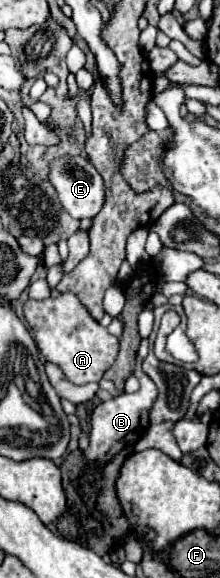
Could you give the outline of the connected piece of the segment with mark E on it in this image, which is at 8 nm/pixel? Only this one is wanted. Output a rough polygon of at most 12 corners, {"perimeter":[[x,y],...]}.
{"perimeter":[[82,156],[52,162],[50,182],[70,216],[94,218],[106,184]]}

